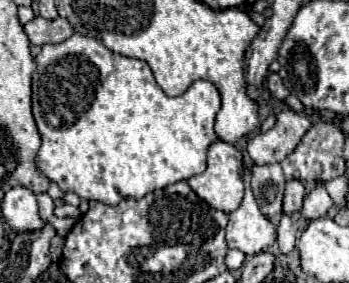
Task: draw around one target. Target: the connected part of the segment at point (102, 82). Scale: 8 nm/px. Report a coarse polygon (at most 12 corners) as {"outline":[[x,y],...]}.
{"outline":[[77,32],[33,74],[35,164],[115,206],[207,168],[211,82],[169,98]]}

